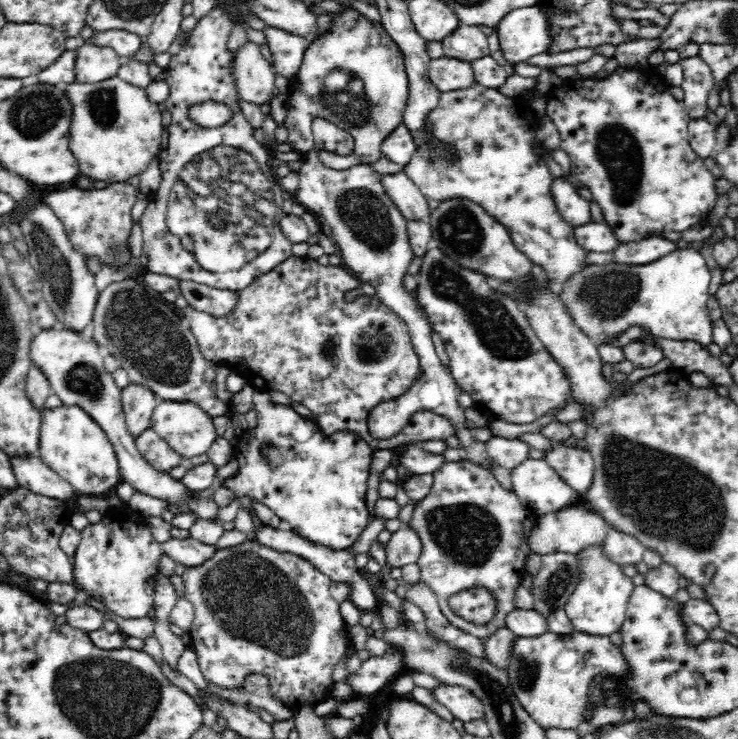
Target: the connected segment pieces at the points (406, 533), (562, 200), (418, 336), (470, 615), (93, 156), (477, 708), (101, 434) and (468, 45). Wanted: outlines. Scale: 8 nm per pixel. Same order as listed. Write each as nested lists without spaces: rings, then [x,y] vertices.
[[[410,526],[394,532],[385,546],[387,551],[386,562],[398,568],[416,563],[423,552],[421,538]]]
[[[556,178],[553,194],[558,211],[568,224],[578,228],[594,221],[590,212],[590,202],[578,195],[573,184],[566,179]]]
[[[318,146],[312,148],[303,158],[301,168],[296,173],[300,177],[300,188],[293,199],[316,216],[324,233],[336,244],[343,266],[362,282],[372,284],[378,298],[408,326],[421,366],[412,386],[404,394],[379,402],[370,409],[367,416],[368,432],[372,438],[386,440],[396,436],[414,413],[433,411],[454,426],[453,434],[458,438],[462,458],[490,471],[495,462],[486,451],[485,442],[478,441],[472,435],[472,429],[466,425],[464,408],[458,403],[461,390],[436,353],[432,341],[433,328],[427,312],[420,307],[415,294],[404,287],[404,278],[408,276],[408,268],[415,257],[408,237],[408,219],[388,195],[383,176],[374,170],[372,163],[358,163],[346,170],[335,170],[322,161],[320,151]]]
[[[486,589],[464,590],[449,599],[450,610],[460,618],[475,624],[486,626],[496,614],[495,599]]]
[[[119,77],[94,84],[71,83],[66,90],[74,106],[70,148],[84,176],[109,184],[129,181],[145,172],[162,152],[162,112],[146,90]]]
[[[444,684],[432,691],[436,698],[450,710],[454,718],[464,723],[470,720],[485,720],[484,703],[470,689],[460,685]]]
[[[79,406],[42,410],[40,458],[81,495],[106,496],[122,483],[116,449],[101,426]]]
[[[459,24],[456,30],[441,40],[443,54],[446,57],[459,58],[474,62],[490,56],[488,38],[479,26]]]

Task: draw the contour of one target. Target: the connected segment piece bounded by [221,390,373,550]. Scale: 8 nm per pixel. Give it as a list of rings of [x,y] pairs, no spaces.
[[[255,390],[253,393],[254,409],[257,412],[257,427],[247,429],[236,440],[233,456],[239,464],[239,472],[234,478],[221,480],[222,485],[234,491],[236,496],[248,494],[256,502],[266,504],[282,523],[315,544],[331,550],[350,549],[367,528],[368,511],[366,510],[366,489],[370,478],[370,462],[373,451],[366,441],[349,430],[334,434],[324,434],[314,420],[302,417],[293,408],[276,404],[270,399],[269,392]]]

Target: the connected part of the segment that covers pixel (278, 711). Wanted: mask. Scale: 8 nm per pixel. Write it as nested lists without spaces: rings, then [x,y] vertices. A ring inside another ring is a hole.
[[[252,674],[244,680],[244,686],[238,690],[219,690],[208,684],[215,693],[220,693],[224,699],[236,704],[248,703],[248,706],[262,707],[272,713],[276,721],[295,717],[294,709],[289,709],[283,702],[272,698],[268,679],[261,674]]]

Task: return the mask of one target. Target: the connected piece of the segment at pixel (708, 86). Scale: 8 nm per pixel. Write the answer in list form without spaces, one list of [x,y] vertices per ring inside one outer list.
[[[698,55],[681,60],[683,67],[684,105],[691,118],[702,118],[708,114],[708,97],[715,88],[714,76],[704,60]]]

